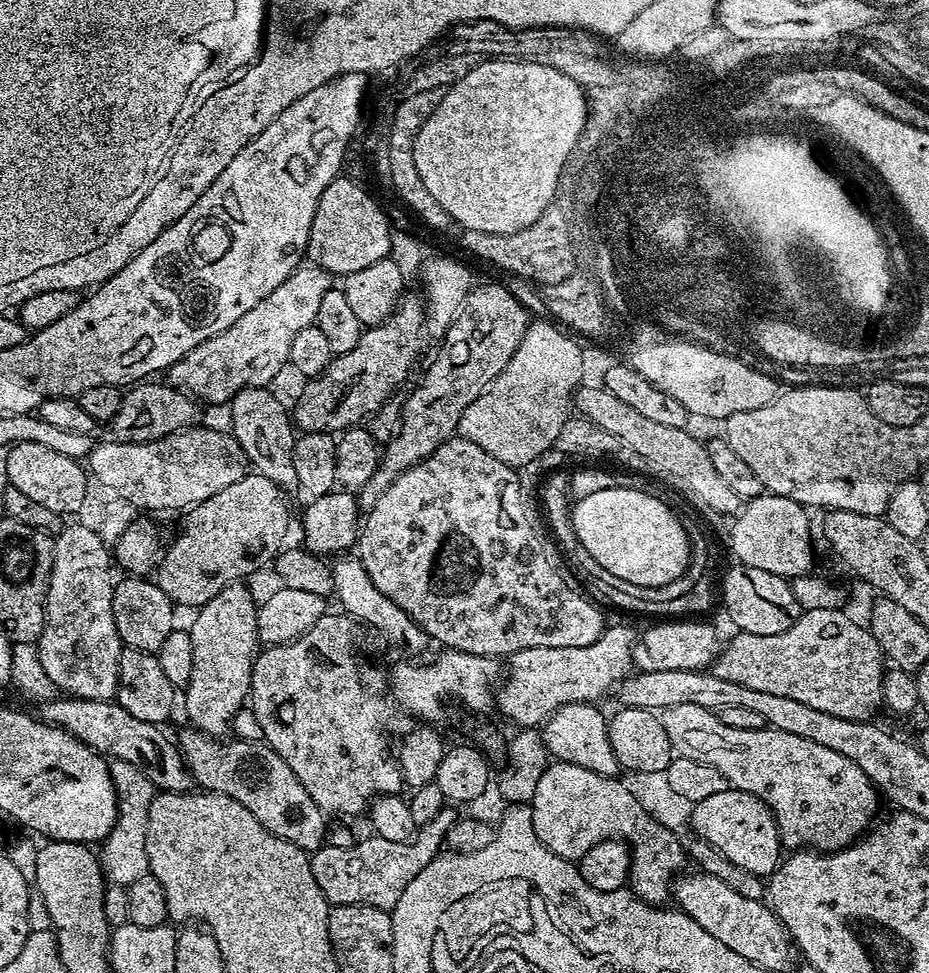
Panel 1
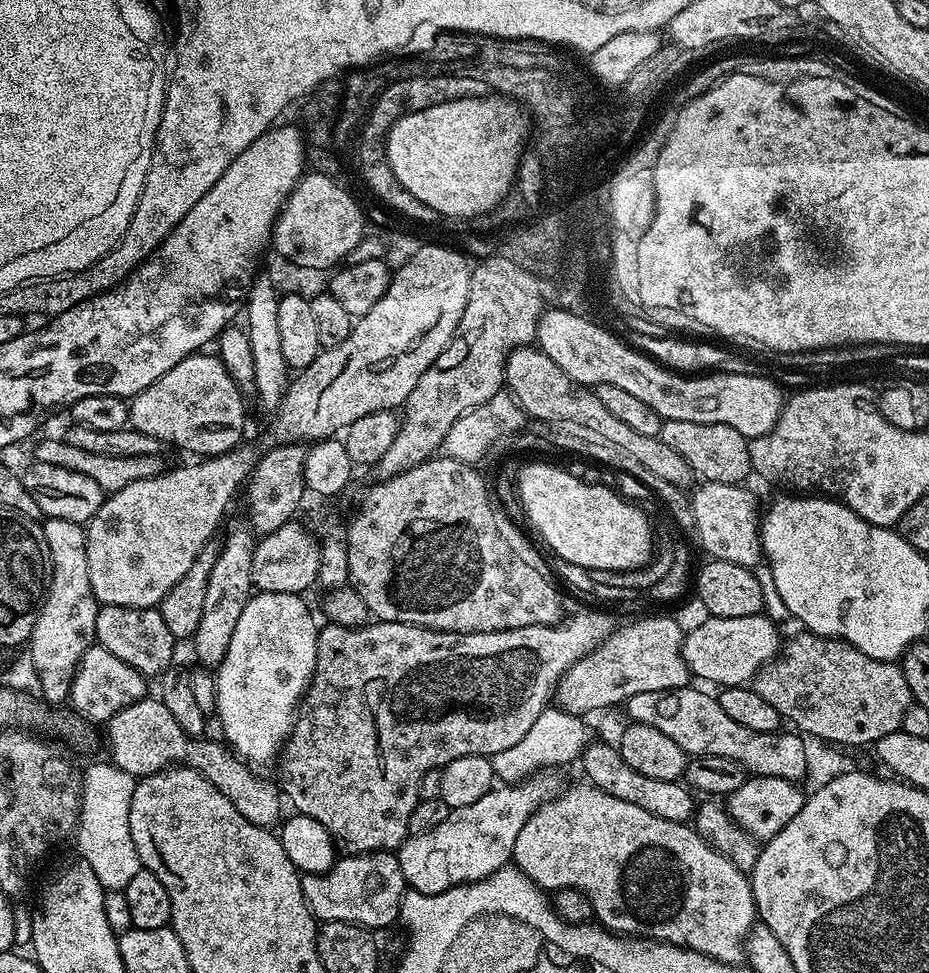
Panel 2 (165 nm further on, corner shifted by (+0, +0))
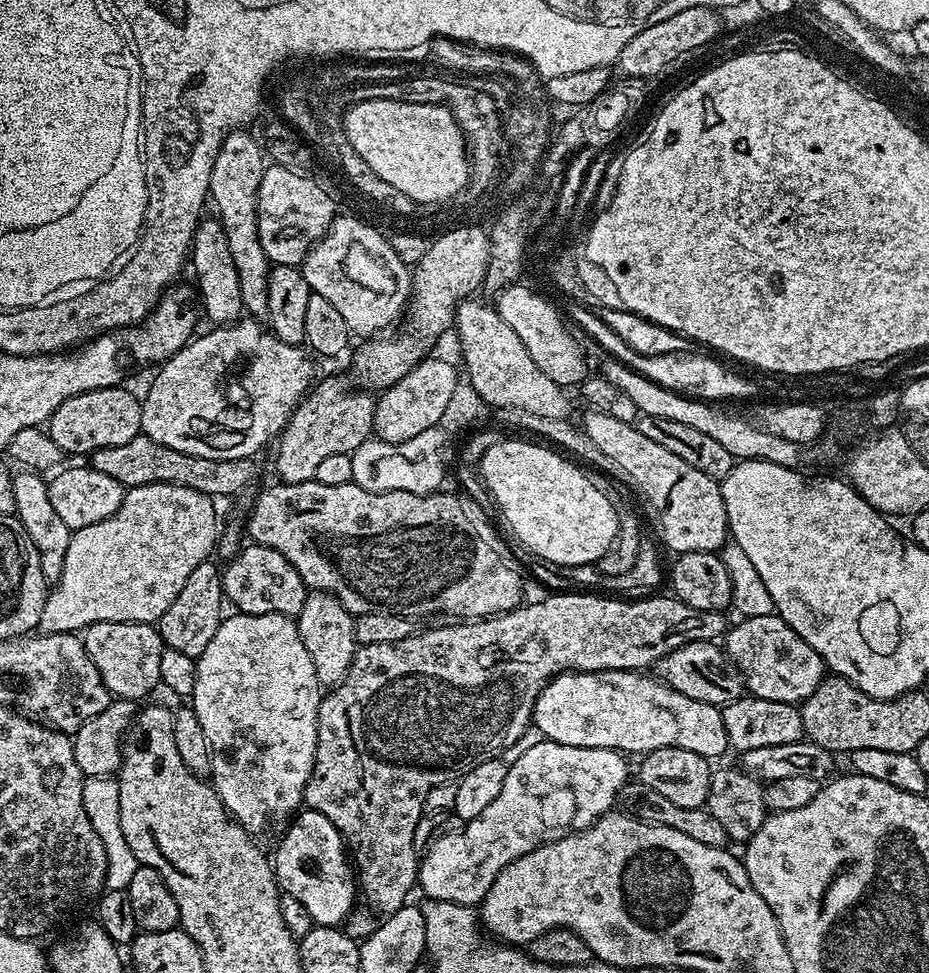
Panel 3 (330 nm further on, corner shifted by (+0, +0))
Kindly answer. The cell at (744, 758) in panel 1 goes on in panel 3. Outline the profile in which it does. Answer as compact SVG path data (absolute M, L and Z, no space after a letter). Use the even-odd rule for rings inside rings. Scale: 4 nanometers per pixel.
M640 670L627 672L562 672L552 677L538 694L532 710L532 724L544 735L562 746L579 748L612 748L615 752L643 754L662 750L663 747L677 747L694 751L708 757L722 754L729 749L726 726L722 722L722 711L706 702L686 698L655 675L649 676Z

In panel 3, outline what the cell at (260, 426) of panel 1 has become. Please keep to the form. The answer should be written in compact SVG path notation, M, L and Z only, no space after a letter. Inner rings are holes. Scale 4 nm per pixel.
M214 216L203 217L192 235L190 249L190 268L194 270L196 294L204 308L207 318L213 325L223 326L241 319L244 314L244 303L241 302L241 290L238 285L237 267L234 266L233 254L222 229L219 219Z

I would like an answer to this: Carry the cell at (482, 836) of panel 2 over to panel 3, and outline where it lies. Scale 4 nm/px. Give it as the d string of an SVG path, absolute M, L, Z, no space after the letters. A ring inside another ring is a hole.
M542 740L518 759L508 765L506 782L502 785L502 794L478 814L478 818L467 821L460 831L446 834L438 838L423 853L418 864L418 888L430 900L445 900L455 904L476 906L490 890L494 878L506 870L510 861L522 858L522 854L530 854L543 844L561 840L569 832L581 832L583 828L591 828L592 824L613 811L615 802L629 783L628 764L621 753L612 748L579 748L578 746L562 746L553 740Z

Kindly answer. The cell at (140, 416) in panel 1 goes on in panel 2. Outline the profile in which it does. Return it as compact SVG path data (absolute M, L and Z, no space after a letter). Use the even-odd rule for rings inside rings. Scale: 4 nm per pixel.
M201 350L187 356L178 366L174 366L158 382L146 386L137 396L130 400L130 424L133 429L150 438L158 438L161 445L173 444L176 448L185 448L193 452L193 457L207 458L231 452L241 443L240 435L244 432L244 399L245 393L234 378L227 372L219 355L207 356Z

